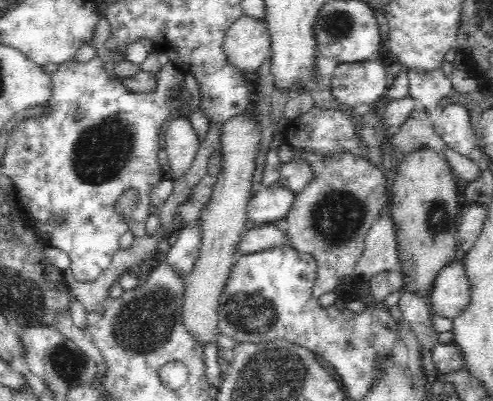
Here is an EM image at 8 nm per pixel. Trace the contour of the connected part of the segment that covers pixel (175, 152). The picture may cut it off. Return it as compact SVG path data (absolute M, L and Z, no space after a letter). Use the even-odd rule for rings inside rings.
M176 117L165 125L163 141L173 180L188 174L200 148L200 140L187 117Z

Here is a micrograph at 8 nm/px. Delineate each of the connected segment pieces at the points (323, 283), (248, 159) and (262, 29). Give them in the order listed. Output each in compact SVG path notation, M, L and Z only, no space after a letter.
M284 141L277 143L277 155L281 164L294 160L296 156L304 158L312 169L311 182L295 196L292 209L283 222L283 230L287 233L290 246L295 250L312 255L317 263L317 278L311 290L312 296L319 299L327 292L335 291L342 280L351 280L352 286L357 286L361 280L354 275L354 266L364 250L366 236L372 226L380 219L386 204L388 192L386 173L381 168L367 162L362 157L352 153L336 153L334 156L322 156L318 153L308 153L302 149L292 148Z
M246 113L237 114L222 126L221 170L217 175L210 202L201 211L200 251L190 275L185 279L182 320L190 337L201 345L218 341L218 300L228 283L232 268L236 264L241 237L246 232L247 208L250 202L251 182L256 170L256 151L261 135L260 123Z
M243 15L223 40L226 60L242 74L254 74L271 56L271 36L261 20Z

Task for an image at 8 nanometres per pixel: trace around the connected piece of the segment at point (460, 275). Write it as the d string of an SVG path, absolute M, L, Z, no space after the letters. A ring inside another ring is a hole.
M458 255L434 280L428 296L432 314L452 320L468 306L470 291L464 260Z

